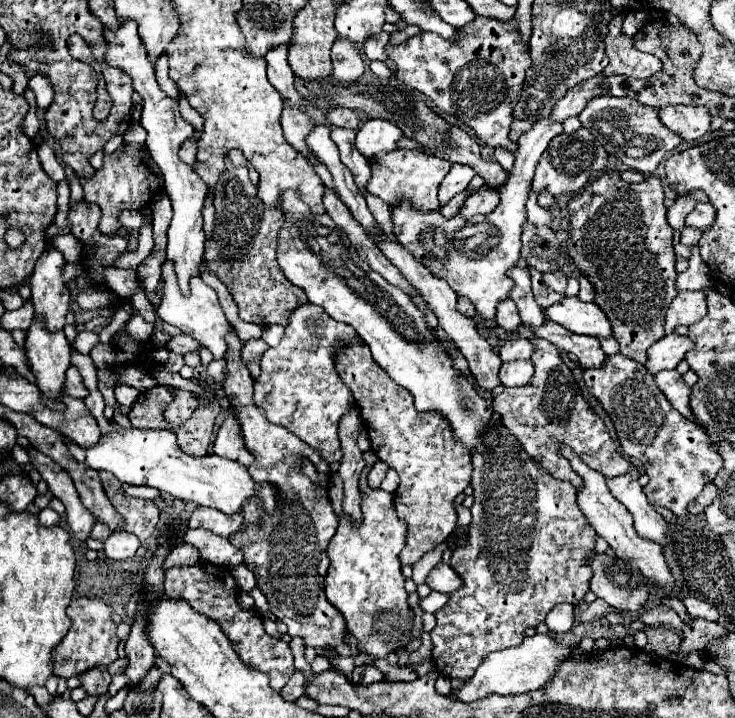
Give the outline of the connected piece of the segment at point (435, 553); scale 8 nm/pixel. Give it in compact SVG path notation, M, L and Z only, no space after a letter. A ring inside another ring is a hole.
M445 542L443 546L439 546L439 550L431 550L431 554L425 554L425 556L413 566L413 576L411 576L411 578L413 578L415 584L423 584L423 582L425 582L427 574L441 562L441 554L443 554L445 548L449 548L447 542Z

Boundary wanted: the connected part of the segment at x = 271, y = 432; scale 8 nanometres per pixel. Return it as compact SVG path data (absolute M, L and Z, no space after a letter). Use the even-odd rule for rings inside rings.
M235 332L231 338L227 338L227 342L227 380L223 390L227 392L233 410L237 410L245 446L255 456L247 470L255 482L275 482L279 490L283 488L283 502L279 502L279 510L275 510L271 518L263 518L263 522L259 522L259 510L255 510L255 506L245 506L243 526L233 536L229 536L229 540L245 552L245 564L253 570L257 586L267 596L271 612L277 616L277 620L287 624L287 634L301 636L305 644L313 648L337 650L339 658L335 658L335 666L341 674L351 678L355 668L353 658L359 650L349 646L349 640L343 634L343 616L325 598L325 574L329 568L327 544L339 524L327 498L329 464L323 462L315 450L299 442L293 434L267 422L263 410L259 410L253 402L253 380L247 366L243 366L239 358L243 342ZM295 454L303 454L315 464L319 478L323 478L323 486L315 486L309 478L299 474L299 462L295 462Z

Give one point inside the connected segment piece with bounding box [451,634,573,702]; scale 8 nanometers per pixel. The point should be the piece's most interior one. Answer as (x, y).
(527, 667)

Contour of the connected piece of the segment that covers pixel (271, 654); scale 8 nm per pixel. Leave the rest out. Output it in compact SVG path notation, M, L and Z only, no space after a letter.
M199 562L197 566L171 568L165 572L165 594L171 598L187 598L187 602L191 602L195 610L201 610L201 614L209 614L209 618L215 618L245 666L265 672L271 678L271 686L279 690L295 674L291 648L281 638L273 638L263 630L263 620L255 610L239 608L237 592L239 588L231 576L231 570L223 570L223 566Z

